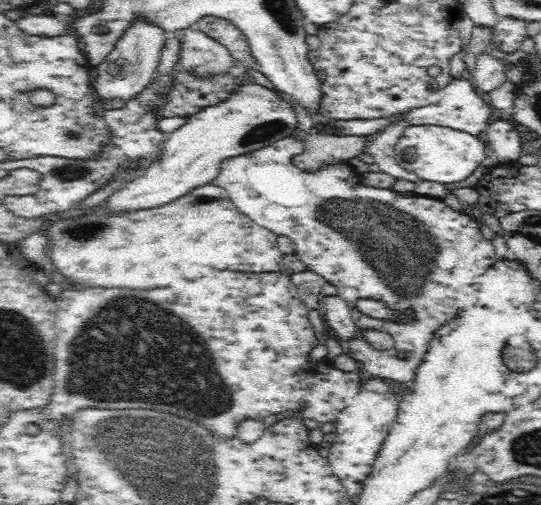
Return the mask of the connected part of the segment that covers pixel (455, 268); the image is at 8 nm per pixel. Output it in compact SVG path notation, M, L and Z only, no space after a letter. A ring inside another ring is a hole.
M299 135L280 138L260 149L224 160L214 183L226 190L231 202L254 223L270 229L276 235L286 233L292 237L294 255L305 263L308 270L321 275L327 283L336 287L337 296L348 304L355 325L364 328L372 326L378 331L389 333L394 339L394 347L388 350L372 350L363 339L352 339L350 343L342 344L345 353L360 363L362 369L370 375L402 383L411 382L419 364L424 361L424 354L428 353L428 344L434 332L456 317L467 297L478 288L484 272L499 260L495 247L492 242L484 240L478 231L480 228L472 219L456 213L456 210L447 206L445 200L364 185L362 173L356 171L350 161L324 162L317 170L300 169L290 161L291 157L304 153L304 150L304 142ZM388 285L412 285L420 289L404 289L410 293L400 295ZM366 298L380 300L390 308L412 308L414 319L406 323L373 320L355 306L357 299Z

